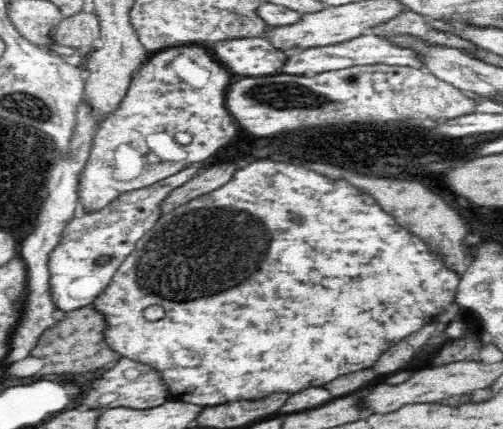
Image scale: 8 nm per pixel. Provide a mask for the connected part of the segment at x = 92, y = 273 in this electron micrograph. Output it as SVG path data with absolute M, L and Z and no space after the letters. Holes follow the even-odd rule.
M203 165L189 166L181 169L173 176L167 176L151 186L139 188L131 192L121 194L111 204L95 210L84 212L81 218L74 217L67 222L65 230L61 230L59 244L49 254L49 294L57 309L67 313L92 304L107 288L109 282L123 264L125 258L133 252L136 242L153 227L159 220L161 204L165 196L169 196L174 188L189 182L193 176L197 176ZM101 256L107 256L107 264L99 264L97 260Z

